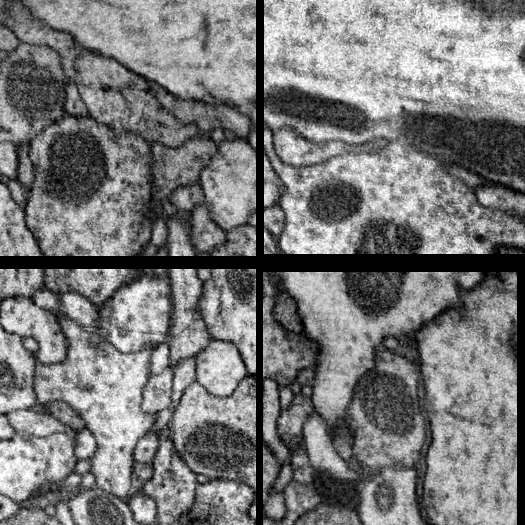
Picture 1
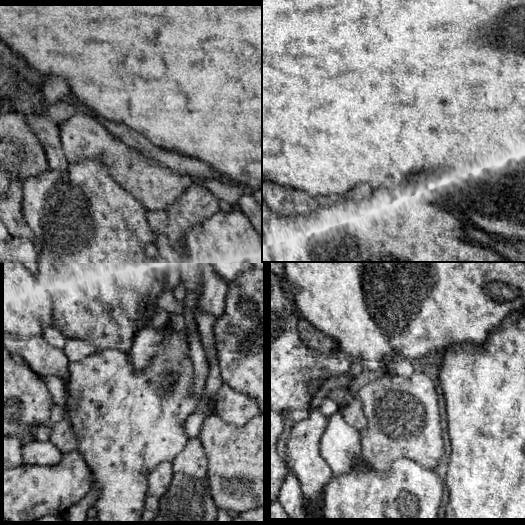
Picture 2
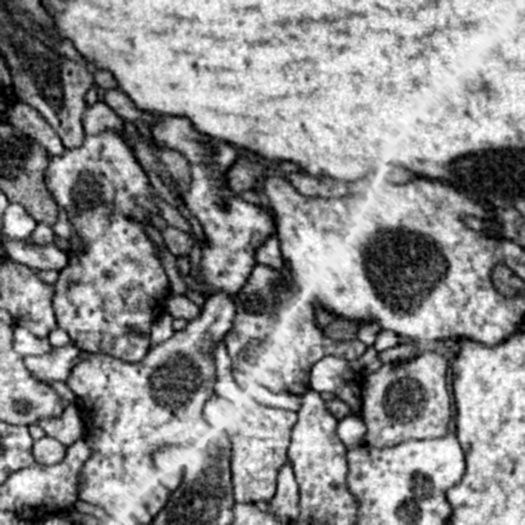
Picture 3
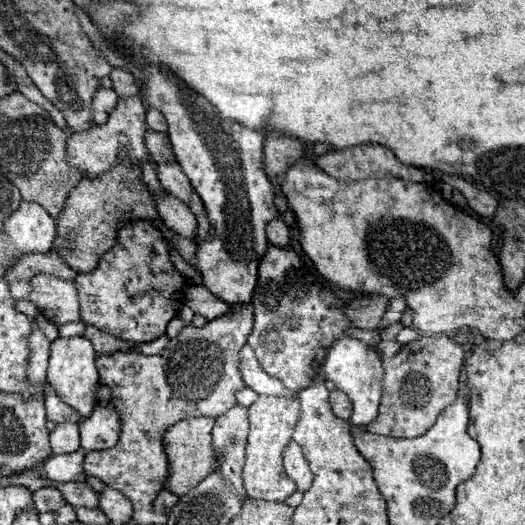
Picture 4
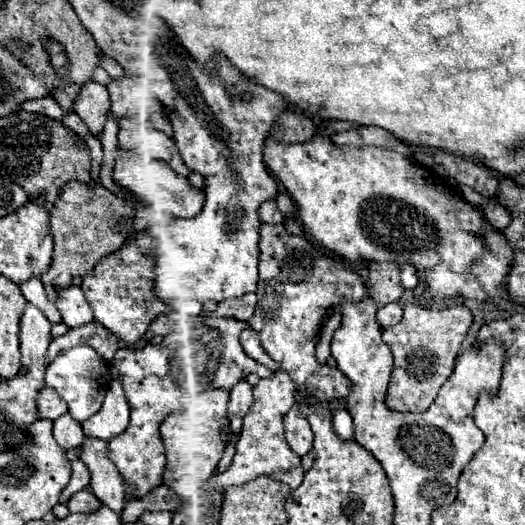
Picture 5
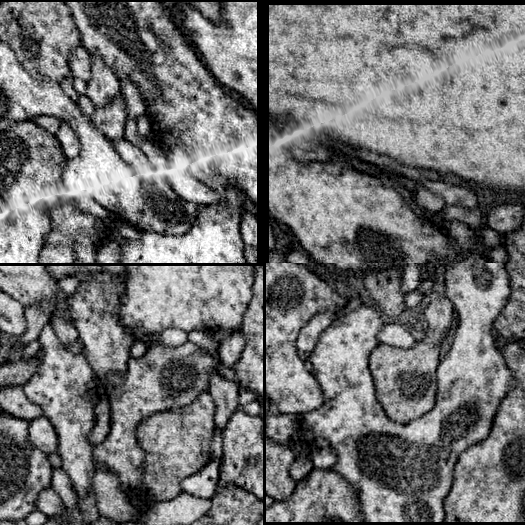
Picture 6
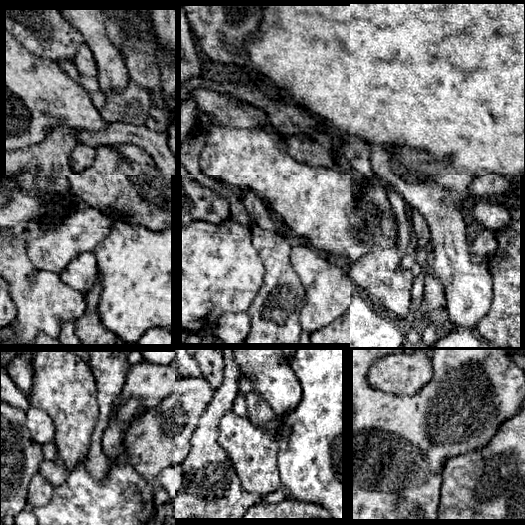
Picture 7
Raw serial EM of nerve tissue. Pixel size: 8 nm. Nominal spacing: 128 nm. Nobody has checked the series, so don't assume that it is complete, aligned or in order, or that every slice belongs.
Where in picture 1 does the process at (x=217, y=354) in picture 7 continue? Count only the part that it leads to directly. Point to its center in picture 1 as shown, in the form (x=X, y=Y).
(x=174, y=486)

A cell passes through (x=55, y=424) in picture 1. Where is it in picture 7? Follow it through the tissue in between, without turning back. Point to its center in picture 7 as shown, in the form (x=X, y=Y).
(x=40, y=424)

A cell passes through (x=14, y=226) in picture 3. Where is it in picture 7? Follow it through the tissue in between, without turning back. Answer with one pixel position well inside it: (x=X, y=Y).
(x=44, y=303)

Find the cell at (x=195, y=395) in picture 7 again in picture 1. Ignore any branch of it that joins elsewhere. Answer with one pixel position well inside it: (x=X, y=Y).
(x=147, y=447)

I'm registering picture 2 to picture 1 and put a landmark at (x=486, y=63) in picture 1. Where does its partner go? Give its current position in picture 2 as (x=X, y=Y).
(x=469, y=112)

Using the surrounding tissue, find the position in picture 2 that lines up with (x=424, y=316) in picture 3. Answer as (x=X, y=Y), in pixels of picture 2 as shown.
(x=413, y=326)

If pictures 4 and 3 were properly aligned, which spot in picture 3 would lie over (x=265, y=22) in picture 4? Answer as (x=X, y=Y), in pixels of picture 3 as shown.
(x=250, y=34)

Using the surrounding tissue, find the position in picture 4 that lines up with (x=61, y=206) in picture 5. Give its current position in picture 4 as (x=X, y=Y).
(x=61, y=210)

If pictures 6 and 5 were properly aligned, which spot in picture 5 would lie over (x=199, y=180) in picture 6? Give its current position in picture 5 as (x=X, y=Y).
(x=213, y=159)

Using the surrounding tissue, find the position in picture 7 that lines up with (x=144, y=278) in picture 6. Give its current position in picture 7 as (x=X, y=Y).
(x=136, y=271)

